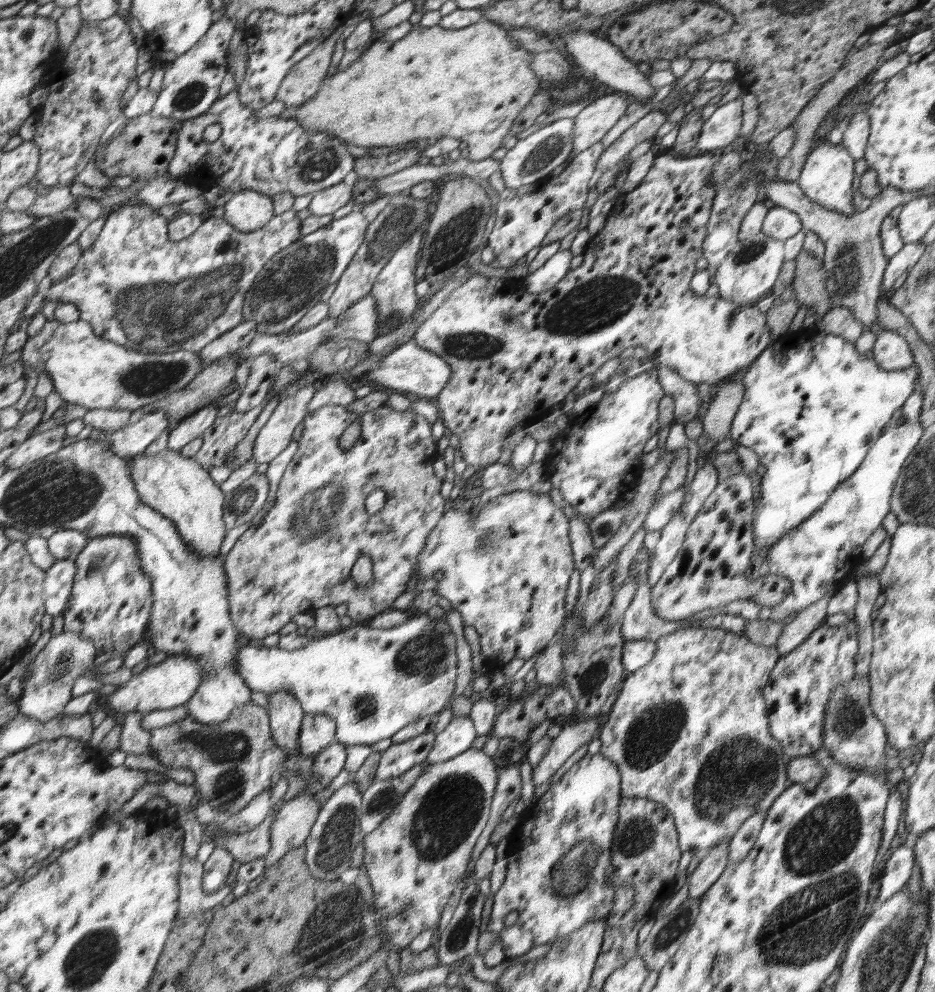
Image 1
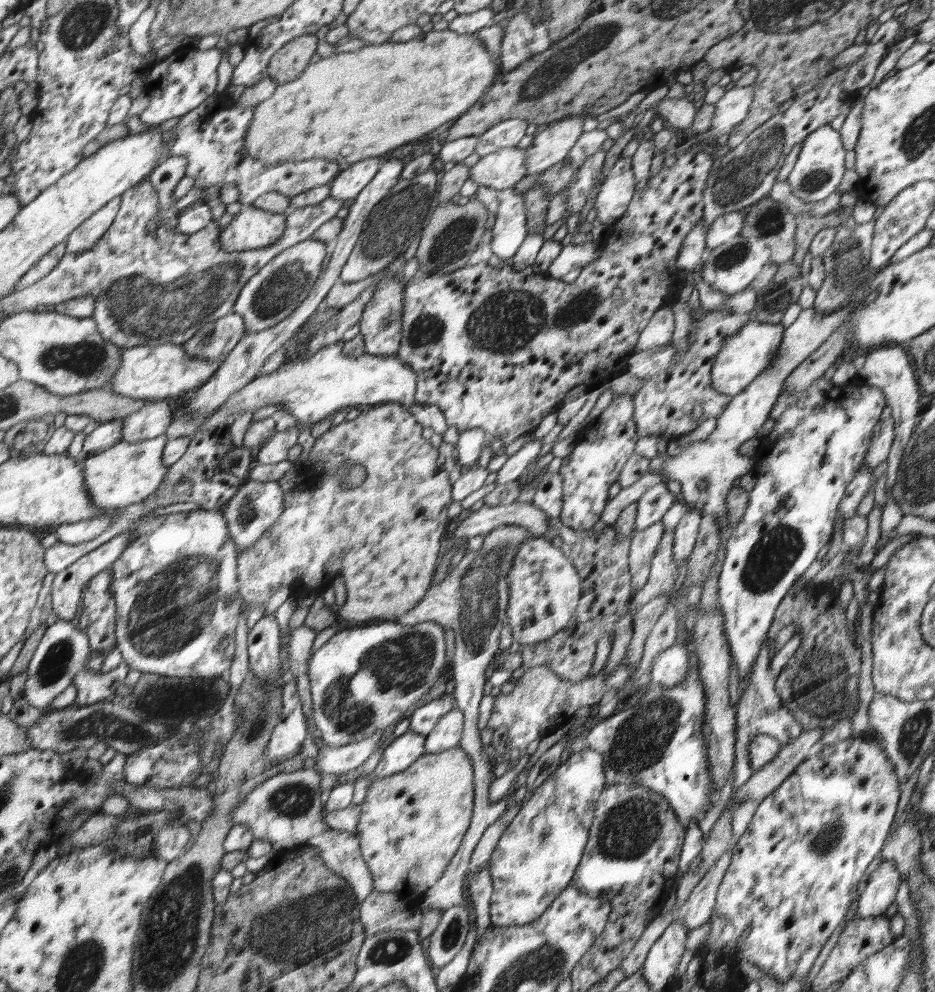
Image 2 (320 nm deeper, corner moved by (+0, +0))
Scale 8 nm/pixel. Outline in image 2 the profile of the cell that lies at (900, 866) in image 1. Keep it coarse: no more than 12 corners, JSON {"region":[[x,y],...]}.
{"region":[[880,860],[864,884],[856,916],[870,918],[895,902],[902,876]]}

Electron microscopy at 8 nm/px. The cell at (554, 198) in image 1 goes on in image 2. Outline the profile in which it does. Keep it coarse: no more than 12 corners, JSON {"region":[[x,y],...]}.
{"region":[[479,186],[476,198],[496,214],[492,251],[512,258],[529,235],[522,194]]}

